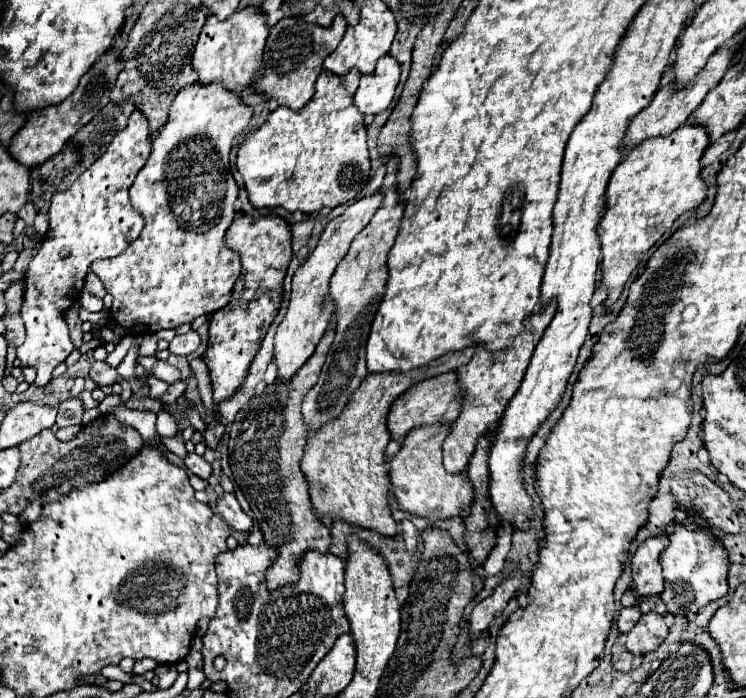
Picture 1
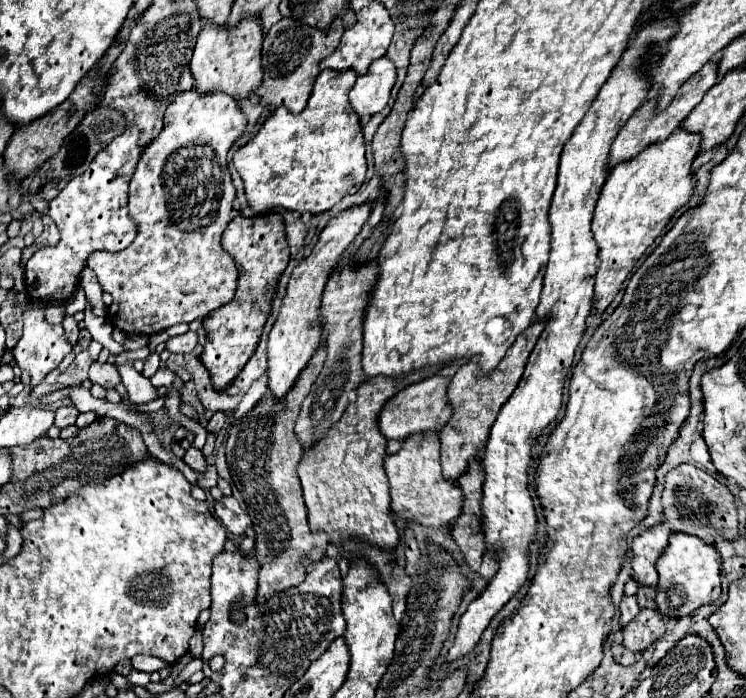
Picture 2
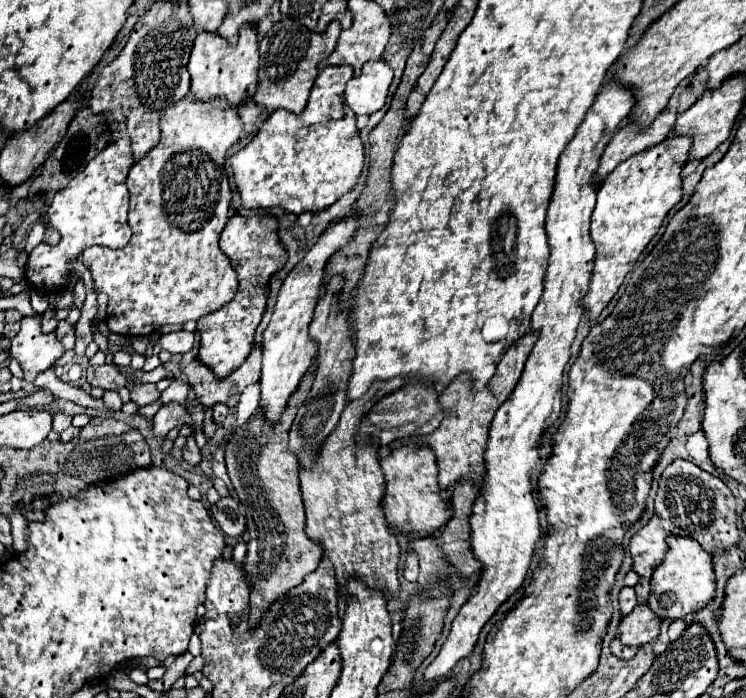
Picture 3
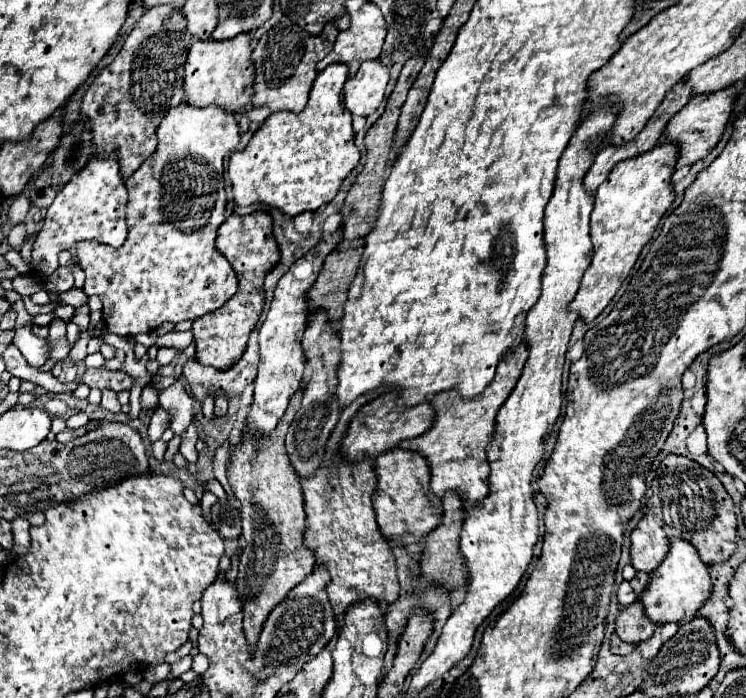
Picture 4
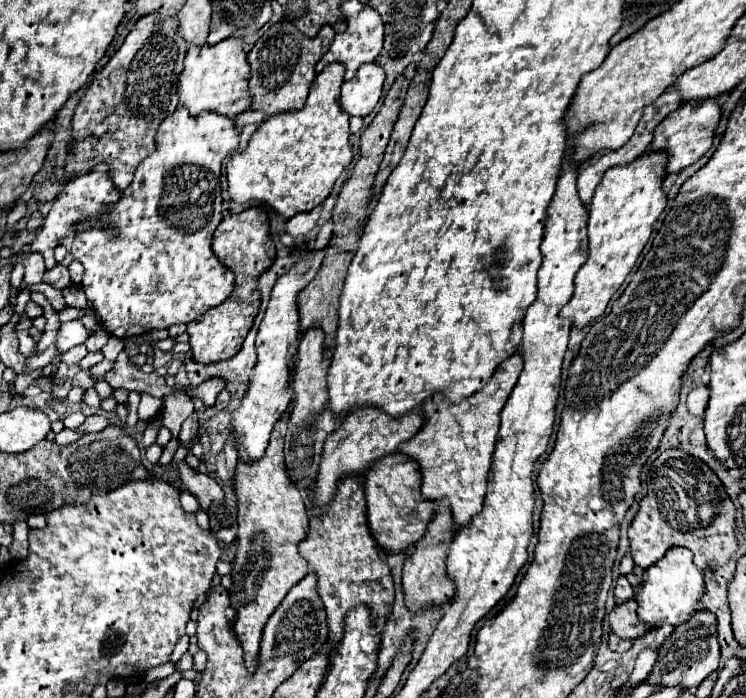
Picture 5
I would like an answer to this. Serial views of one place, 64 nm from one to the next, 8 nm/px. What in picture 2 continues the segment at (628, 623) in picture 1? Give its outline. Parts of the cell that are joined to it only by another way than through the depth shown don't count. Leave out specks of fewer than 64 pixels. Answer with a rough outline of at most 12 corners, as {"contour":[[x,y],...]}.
{"contour":[[636,596],[620,602],[620,624],[626,626],[640,610]]}

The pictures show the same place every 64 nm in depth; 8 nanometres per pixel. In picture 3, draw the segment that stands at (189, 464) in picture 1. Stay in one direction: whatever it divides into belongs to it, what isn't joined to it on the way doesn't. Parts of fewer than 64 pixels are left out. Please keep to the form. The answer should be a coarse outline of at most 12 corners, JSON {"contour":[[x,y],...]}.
{"contour":[[194,434],[186,438],[182,458],[188,464],[200,464],[200,450]]}

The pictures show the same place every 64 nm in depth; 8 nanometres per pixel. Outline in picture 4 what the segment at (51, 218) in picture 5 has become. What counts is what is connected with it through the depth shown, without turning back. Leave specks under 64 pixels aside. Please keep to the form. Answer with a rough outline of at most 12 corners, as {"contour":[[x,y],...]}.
{"contour":[[90,160],[48,206],[32,246],[40,276],[80,240],[122,246],[118,162]]}

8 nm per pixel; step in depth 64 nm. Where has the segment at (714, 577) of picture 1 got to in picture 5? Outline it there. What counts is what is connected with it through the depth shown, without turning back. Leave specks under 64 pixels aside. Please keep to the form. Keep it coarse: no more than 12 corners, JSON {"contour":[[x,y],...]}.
{"contour":[[674,546],[634,586],[650,628],[692,618],[704,576]]}

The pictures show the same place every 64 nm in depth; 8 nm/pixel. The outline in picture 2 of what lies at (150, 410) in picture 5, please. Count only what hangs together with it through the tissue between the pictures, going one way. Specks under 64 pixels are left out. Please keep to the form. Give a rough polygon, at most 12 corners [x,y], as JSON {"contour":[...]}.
{"contour":[[132,362],[118,366],[132,404],[158,398],[158,390],[134,370]]}

